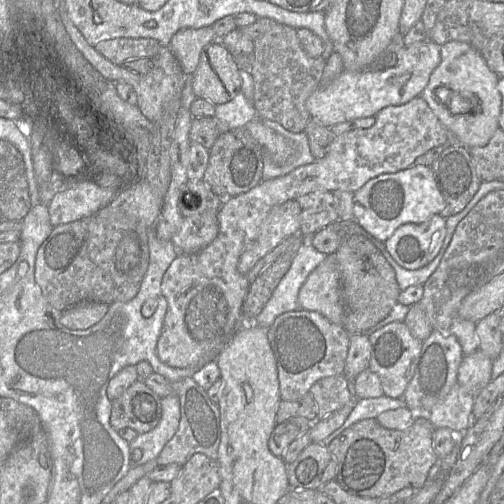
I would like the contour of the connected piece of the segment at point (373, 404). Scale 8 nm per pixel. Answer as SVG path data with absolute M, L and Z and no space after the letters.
M385 395L378 398L359 399L343 425L330 434L325 441L321 443L328 445L334 438L353 424L365 419L376 419L385 411L394 410L404 406L406 406L406 403L403 398L390 398Z

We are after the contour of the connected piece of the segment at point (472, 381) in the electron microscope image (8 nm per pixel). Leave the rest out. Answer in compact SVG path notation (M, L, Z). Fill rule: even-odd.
M480 349L464 355L458 369L457 383L475 398L492 380L492 361Z

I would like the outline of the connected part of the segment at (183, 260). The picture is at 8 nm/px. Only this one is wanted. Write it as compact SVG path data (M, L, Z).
M421 97L402 105L383 108L375 118L375 124L368 129L357 128L336 137L323 158L315 159L313 163L300 166L284 176L261 181L250 191L223 200L217 214L219 232L215 240L196 253L179 253L163 276L161 292L167 300L167 312L156 348L163 363L185 368L216 360L220 351L241 328L241 311L250 282L246 275L238 271L238 261L248 243L256 238L262 222L274 206L314 192L345 190L355 193L370 179L409 168L430 149L449 143L449 131Z

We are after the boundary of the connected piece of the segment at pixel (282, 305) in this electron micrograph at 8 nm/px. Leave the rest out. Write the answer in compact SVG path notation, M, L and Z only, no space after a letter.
M305 241L265 307L249 322L258 327L268 328L281 314L301 309L298 302L299 291L310 273L327 257L327 254L319 252L309 241Z

